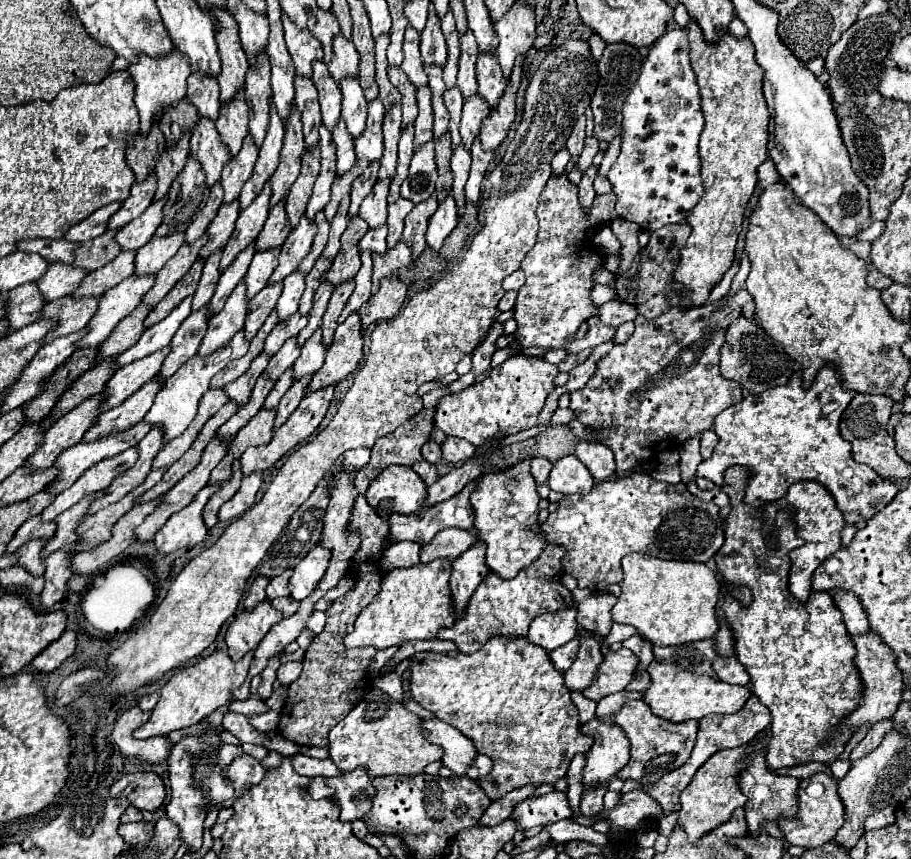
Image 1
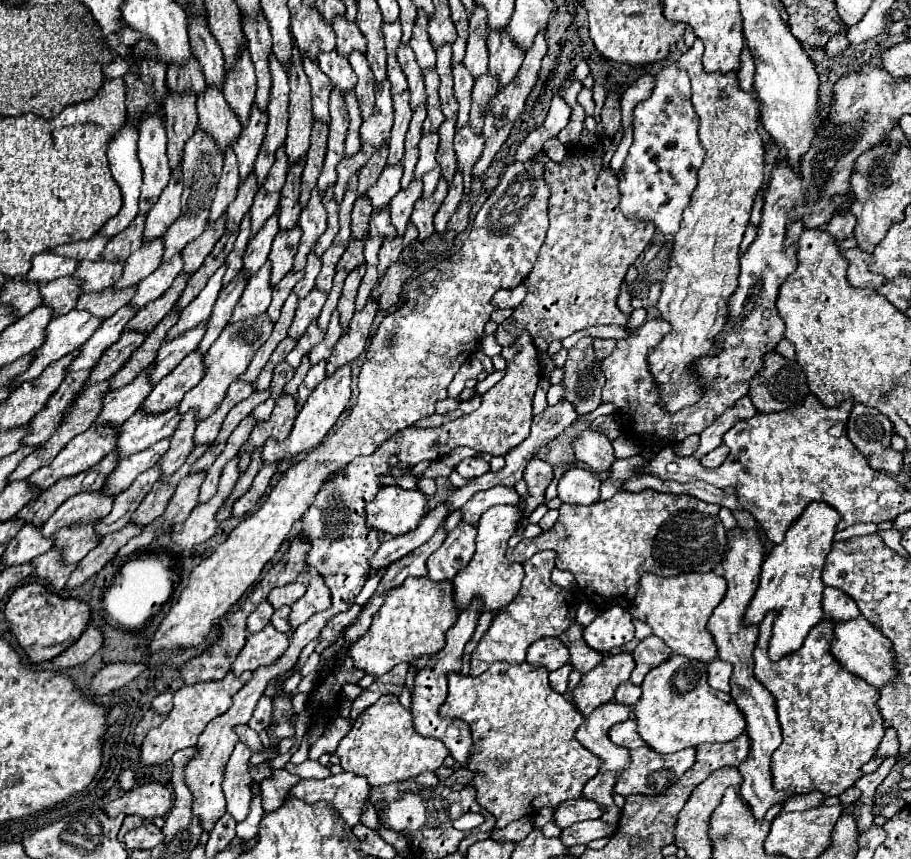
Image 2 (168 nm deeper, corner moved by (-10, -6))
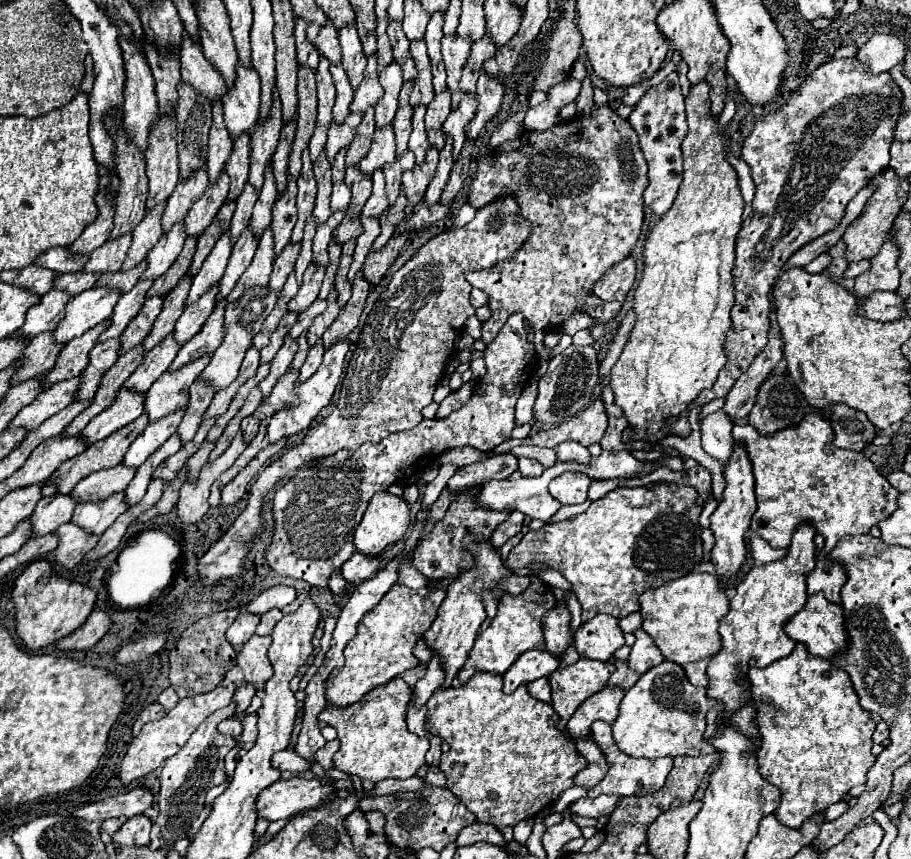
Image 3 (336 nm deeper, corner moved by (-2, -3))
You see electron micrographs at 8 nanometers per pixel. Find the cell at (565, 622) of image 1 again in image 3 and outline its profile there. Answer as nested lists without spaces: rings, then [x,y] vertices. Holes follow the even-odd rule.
[[[529,650],[503,674],[503,692],[511,694],[523,684],[531,684],[537,678],[549,676],[559,668],[559,660],[549,652]]]

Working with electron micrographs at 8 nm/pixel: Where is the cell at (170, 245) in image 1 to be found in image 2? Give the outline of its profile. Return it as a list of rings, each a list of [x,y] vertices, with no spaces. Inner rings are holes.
[[[201,211],[195,217],[179,217],[169,227],[169,231],[163,235],[165,253],[161,263],[167,263],[167,259],[171,259],[173,255],[179,255],[187,243],[195,241],[201,235],[201,231],[207,227],[207,215],[209,211]]]

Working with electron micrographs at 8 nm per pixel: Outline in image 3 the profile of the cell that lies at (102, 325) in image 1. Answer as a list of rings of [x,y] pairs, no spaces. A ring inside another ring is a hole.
[[[183,220],[175,226],[171,226],[171,230],[167,234],[163,234],[159,238],[159,242],[155,244],[155,248],[151,248],[151,252],[147,254],[147,270],[143,272],[141,278],[151,278],[157,280],[161,274],[165,274],[169,270],[169,266],[175,262],[175,258],[179,256],[183,242],[187,238],[187,234],[183,232],[185,224]]]

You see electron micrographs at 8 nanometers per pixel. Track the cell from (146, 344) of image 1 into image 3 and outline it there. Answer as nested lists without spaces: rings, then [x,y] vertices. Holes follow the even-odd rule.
[[[227,230],[227,232],[223,232],[223,236],[215,242],[215,248],[209,252],[209,256],[205,258],[201,270],[199,270],[197,276],[193,278],[187,304],[193,304],[195,300],[199,300],[199,296],[201,296],[203,292],[207,292],[215,282],[221,280],[221,276],[223,276],[223,272],[225,272],[225,268],[227,268],[231,250],[233,250],[233,244],[231,244],[231,234],[229,234],[229,230]]]

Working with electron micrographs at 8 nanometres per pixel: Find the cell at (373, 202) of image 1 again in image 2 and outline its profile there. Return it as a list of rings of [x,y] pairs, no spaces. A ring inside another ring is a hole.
[[[387,165],[377,181],[375,187],[371,187],[367,191],[367,197],[371,199],[375,209],[383,209],[391,203],[391,199],[399,193],[399,183],[401,183],[401,175],[403,175],[403,165]]]

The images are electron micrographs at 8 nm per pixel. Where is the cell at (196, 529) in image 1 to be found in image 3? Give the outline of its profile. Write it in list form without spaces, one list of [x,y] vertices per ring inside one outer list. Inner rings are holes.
[[[237,432],[231,446],[217,460],[207,462],[205,468],[201,468],[197,480],[183,484],[179,492],[179,502],[177,502],[177,514],[179,514],[181,524],[195,524],[207,514],[209,510],[207,498],[209,498],[209,488],[213,480],[219,474],[223,474],[227,468],[231,468],[245,448],[247,448],[247,442],[243,440],[243,434]]]

